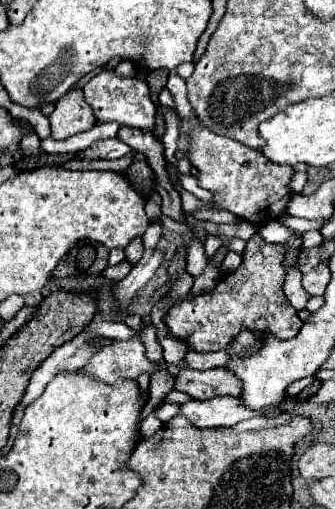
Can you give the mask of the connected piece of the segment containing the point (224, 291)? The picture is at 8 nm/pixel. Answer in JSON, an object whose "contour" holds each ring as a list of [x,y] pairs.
{"contour":[[[254,234],[246,242],[246,252],[238,270],[224,276],[212,292],[174,304],[168,310],[164,324],[170,336],[186,342],[196,352],[224,350],[226,344],[244,328],[252,328],[256,332],[270,332],[280,340],[294,338],[302,326],[302,320],[282,292],[286,276],[282,260],[282,244],[268,244],[258,234]]]}

